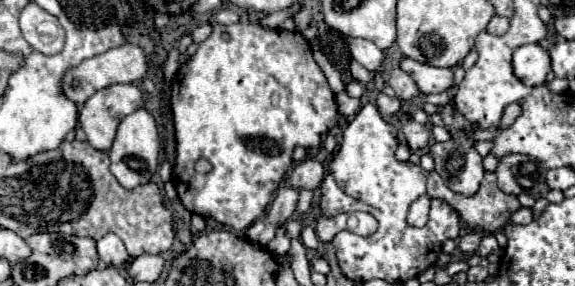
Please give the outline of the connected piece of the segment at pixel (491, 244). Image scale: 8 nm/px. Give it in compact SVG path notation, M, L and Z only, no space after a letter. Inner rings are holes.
M484 235L484 239L482 239L482 243L480 243L480 247L478 247L478 255L482 255L482 257L488 257L492 251L498 251L500 247L498 247L498 243L496 243L496 237L494 235Z

